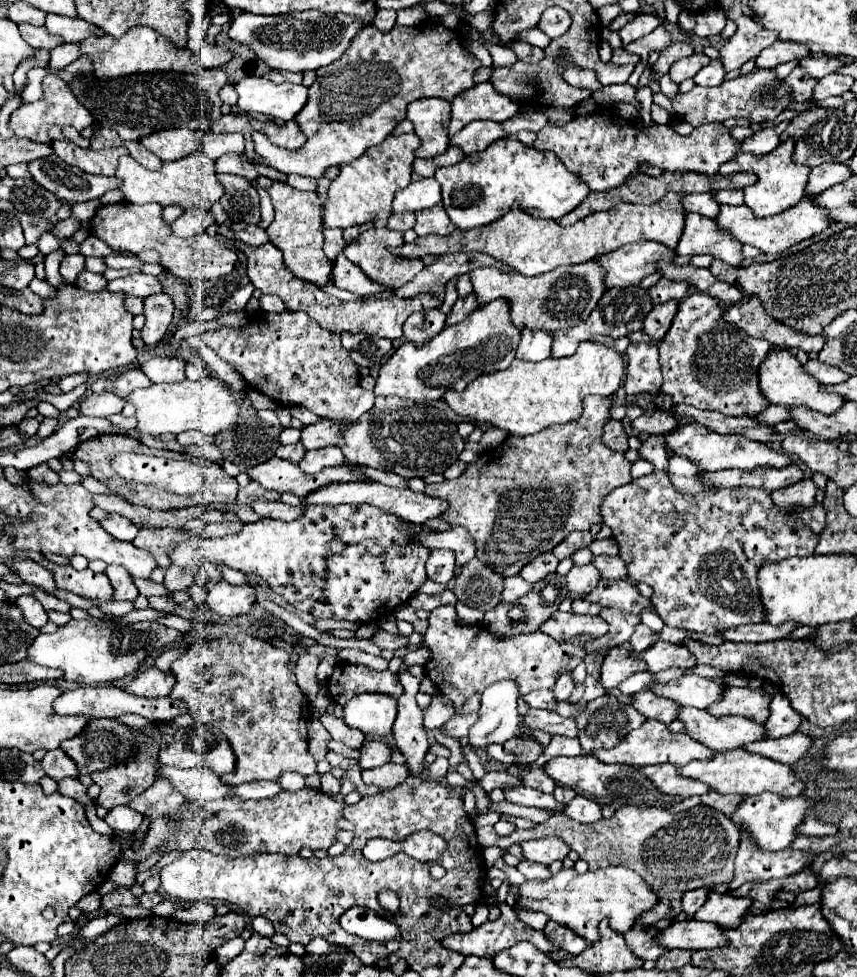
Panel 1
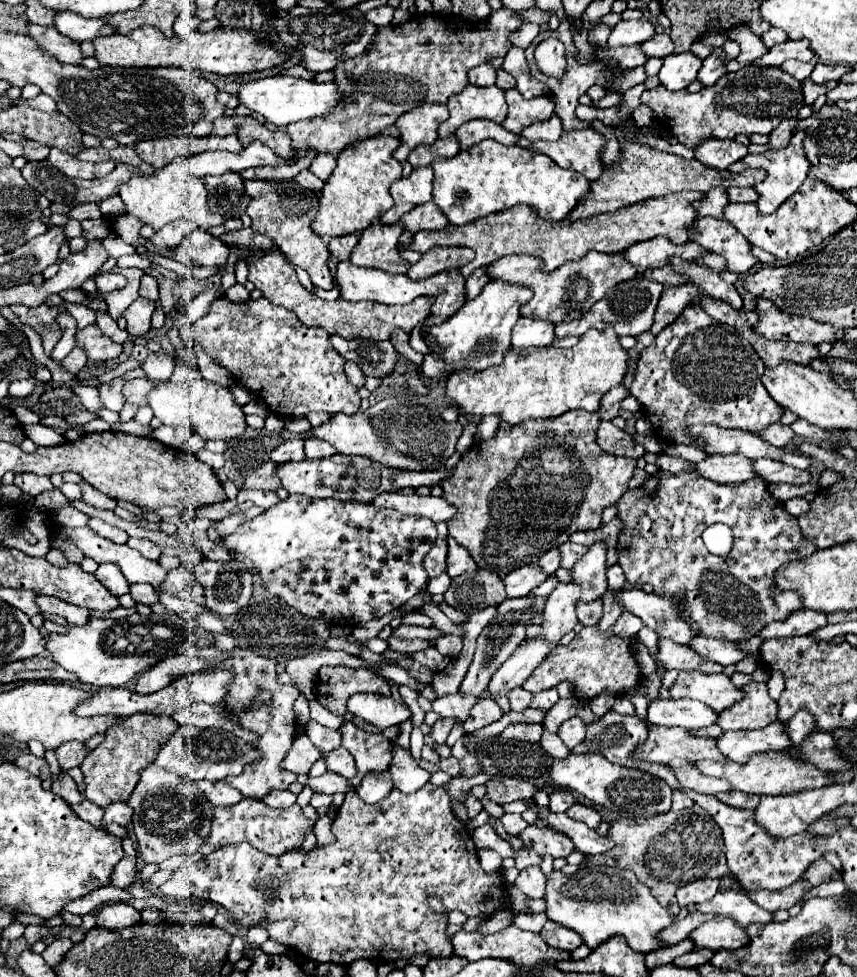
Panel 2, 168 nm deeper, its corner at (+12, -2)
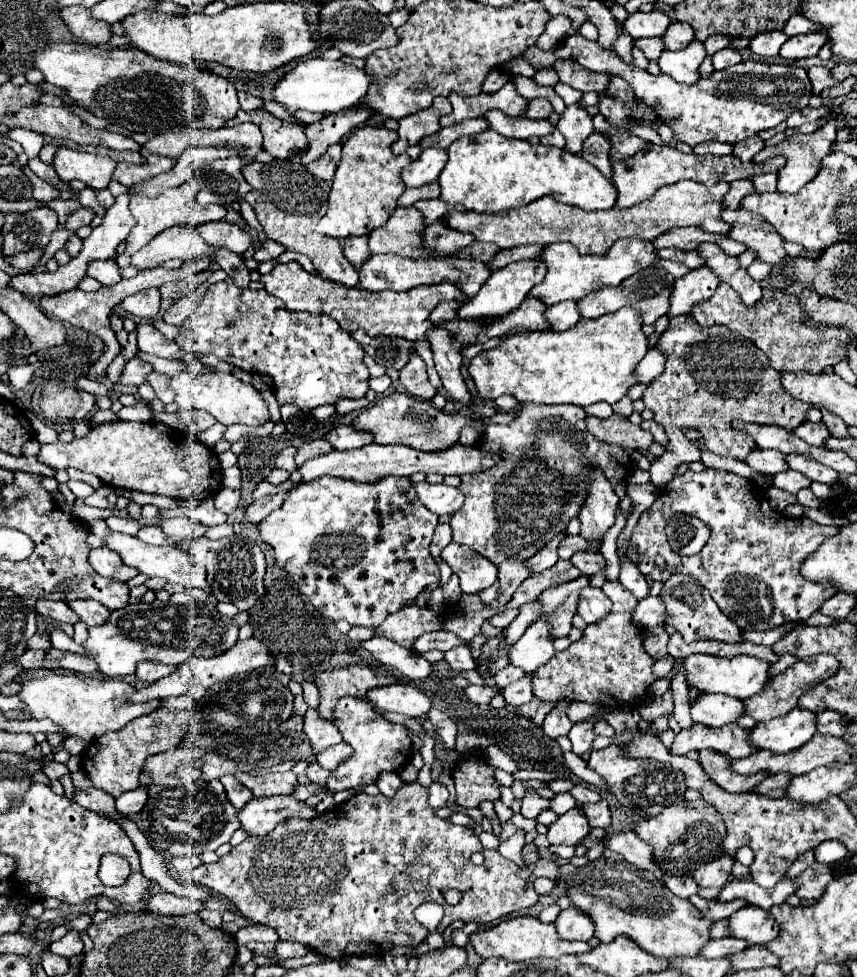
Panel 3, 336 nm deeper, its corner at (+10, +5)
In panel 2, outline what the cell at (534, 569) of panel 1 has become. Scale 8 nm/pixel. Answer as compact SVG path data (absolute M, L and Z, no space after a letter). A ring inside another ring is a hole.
M554 548L554 550L546 552L546 554L542 554L536 564L538 564L538 568L542 568L548 576L554 574L554 572L558 570L558 566L560 566L560 552L558 552L558 548Z

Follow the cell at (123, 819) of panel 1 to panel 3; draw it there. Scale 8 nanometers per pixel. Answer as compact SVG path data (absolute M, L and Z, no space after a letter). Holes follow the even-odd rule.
M138 787L134 791L128 791L124 793L122 797L116 799L116 809L122 813L122 815L136 815L142 811L142 807L146 805L148 801L148 789L146 787Z

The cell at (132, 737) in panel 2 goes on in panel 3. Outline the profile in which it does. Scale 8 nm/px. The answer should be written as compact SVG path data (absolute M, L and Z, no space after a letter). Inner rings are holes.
M190 695L164 699L156 711L130 721L124 729L116 733L106 733L100 739L92 741L84 755L84 771L94 781L94 787L110 793L112 797L120 797L122 793L136 789L140 785L138 775L144 767L146 757L170 751L184 739L184 735L188 733L192 709L194 699Z

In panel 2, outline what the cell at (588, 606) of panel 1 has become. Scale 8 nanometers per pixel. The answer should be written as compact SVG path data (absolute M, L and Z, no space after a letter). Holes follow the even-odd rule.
M602 600L594 602L578 602L576 604L576 616L582 626L594 626L602 618Z

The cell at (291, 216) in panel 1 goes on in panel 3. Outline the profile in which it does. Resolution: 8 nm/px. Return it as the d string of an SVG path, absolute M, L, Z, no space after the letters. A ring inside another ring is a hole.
M274 159L270 163L248 163L244 165L242 173L252 187L252 191L242 199L254 207L256 219L272 241L284 245L290 251L306 255L324 279L328 277L330 281L342 283L346 287L354 287L358 283L358 271L344 257L340 241L324 237L314 229L314 223L324 215L326 209L326 195L330 193L330 185L326 181L312 177L304 165L284 159Z

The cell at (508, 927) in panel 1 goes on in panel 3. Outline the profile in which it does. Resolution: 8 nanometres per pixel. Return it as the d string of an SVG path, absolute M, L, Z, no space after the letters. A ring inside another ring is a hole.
M516 917L510 921L504 921L488 931L480 931L470 935L470 943L474 945L474 951L488 959L488 957L504 957L508 961L534 961L540 957L560 957L560 955L568 955L568 953L586 953L588 949L592 949L588 943L584 941L566 941L556 933L554 923L542 923L540 919L534 917Z

